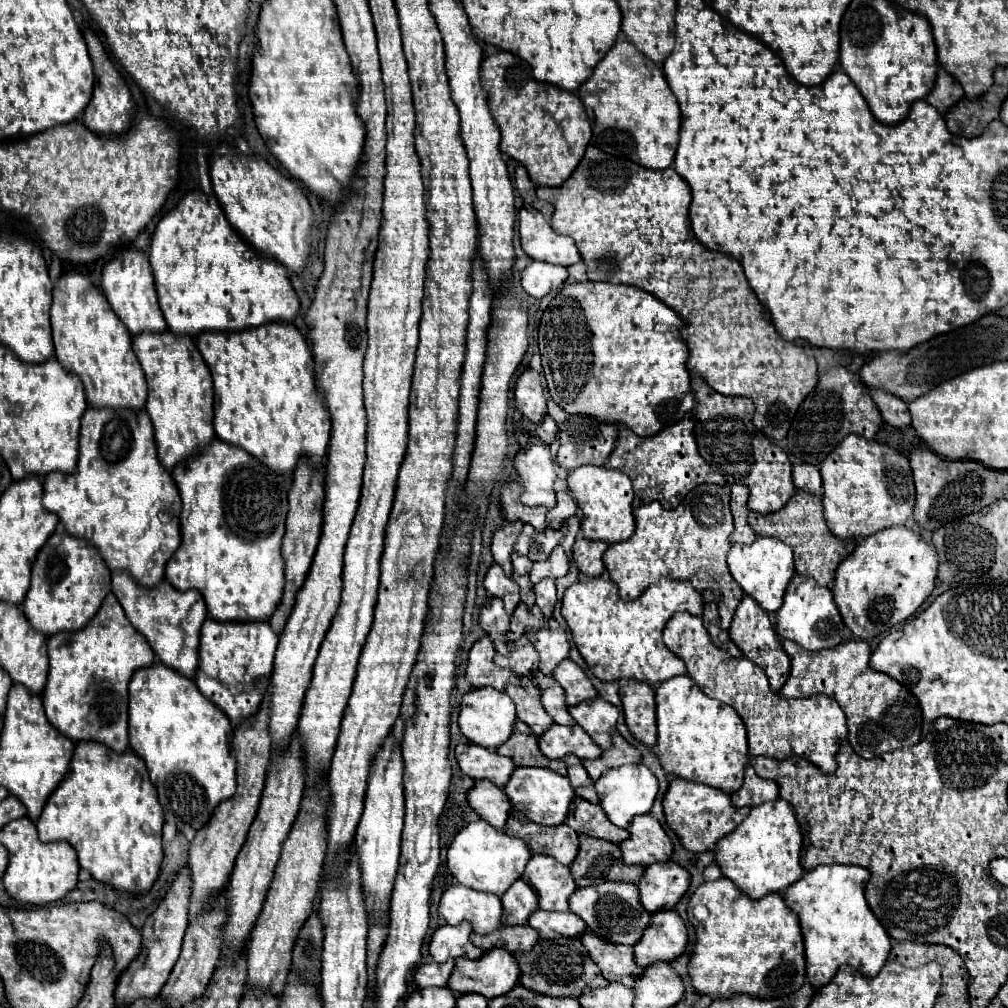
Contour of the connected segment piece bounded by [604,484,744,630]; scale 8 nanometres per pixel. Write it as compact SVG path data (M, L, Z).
M700 484L684 498L684 504L678 508L664 510L658 502L650 502L634 510L634 518L636 532L624 542L610 544L604 552L606 570L618 584L620 598L638 598L652 582L658 582L660 576L690 580L698 592L708 588L716 594L720 626L728 630L744 596L744 590L732 578L726 564L726 554L730 550L728 536L734 530L730 514L730 488L720 484Z

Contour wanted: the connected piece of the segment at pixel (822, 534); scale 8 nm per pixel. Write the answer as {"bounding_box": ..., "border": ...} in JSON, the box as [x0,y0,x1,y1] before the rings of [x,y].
{"bounding_box":[748,490,856,586],"border":[[[798,490],[784,508],[772,512],[772,514],[748,512],[748,524],[752,526],[752,530],[758,536],[778,538],[778,540],[786,542],[788,546],[792,546],[796,572],[804,574],[804,576],[812,576],[822,586],[832,586],[838,564],[844,558],[848,558],[852,554],[852,550],[856,548],[856,540],[838,538],[828,530],[824,516],[822,516],[822,498],[816,494],[808,494],[806,490]]]}

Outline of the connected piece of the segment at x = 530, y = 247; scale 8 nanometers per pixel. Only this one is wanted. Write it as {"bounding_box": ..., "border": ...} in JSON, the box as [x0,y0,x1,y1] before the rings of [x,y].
{"bounding_box":[518,206,582,266],"border":[[[524,206],[518,212],[518,228],[522,248],[530,258],[560,266],[570,266],[582,260],[574,240],[556,234],[548,220],[536,208]]]}

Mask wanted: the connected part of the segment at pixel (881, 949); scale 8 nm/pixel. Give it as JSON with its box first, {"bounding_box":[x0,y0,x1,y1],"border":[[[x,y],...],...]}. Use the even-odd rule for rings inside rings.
{"bounding_box":[784,864,892,988],"border":[[[828,864],[806,872],[784,892],[786,904],[792,906],[800,918],[808,982],[816,988],[826,986],[842,964],[848,964],[866,976],[876,976],[886,964],[892,940],[866,904],[864,882],[868,882],[868,878],[870,874],[862,866]]]}

